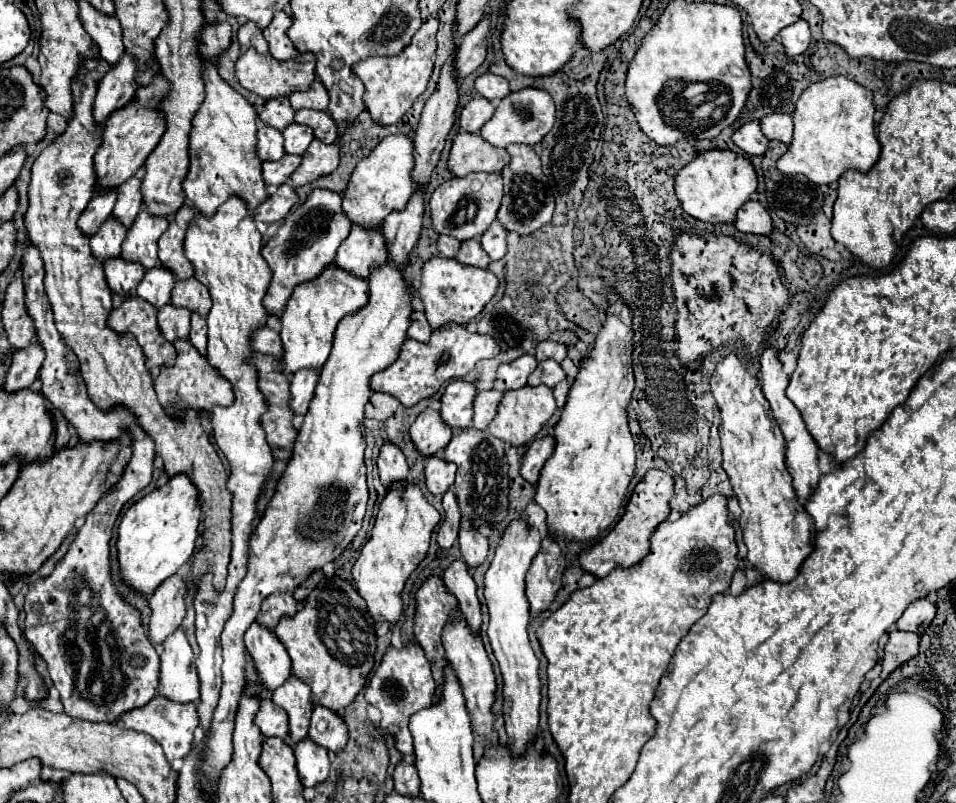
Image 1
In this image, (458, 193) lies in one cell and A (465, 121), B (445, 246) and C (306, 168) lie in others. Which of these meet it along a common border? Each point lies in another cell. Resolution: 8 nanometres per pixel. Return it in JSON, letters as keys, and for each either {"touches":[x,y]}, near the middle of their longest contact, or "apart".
{"A":"apart","B":{"touches":[451,236]},"C":"apart"}

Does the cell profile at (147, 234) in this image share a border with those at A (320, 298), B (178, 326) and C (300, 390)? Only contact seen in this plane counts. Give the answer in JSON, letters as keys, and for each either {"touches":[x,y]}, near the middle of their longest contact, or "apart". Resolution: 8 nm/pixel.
{"A":"apart","B":"apart","C":"apart"}

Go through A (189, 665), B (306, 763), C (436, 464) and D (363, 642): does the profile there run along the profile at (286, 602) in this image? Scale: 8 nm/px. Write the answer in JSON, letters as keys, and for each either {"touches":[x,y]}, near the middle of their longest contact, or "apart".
{"A":"apart","B":"apart","C":"apart","D":{"touches":[290,616]}}

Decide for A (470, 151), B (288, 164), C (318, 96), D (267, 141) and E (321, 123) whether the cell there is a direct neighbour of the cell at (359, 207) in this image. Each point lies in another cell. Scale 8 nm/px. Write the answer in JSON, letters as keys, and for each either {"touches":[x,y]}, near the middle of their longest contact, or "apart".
{"A":"apart","B":"apart","C":"apart","D":"apart","E":"apart"}

